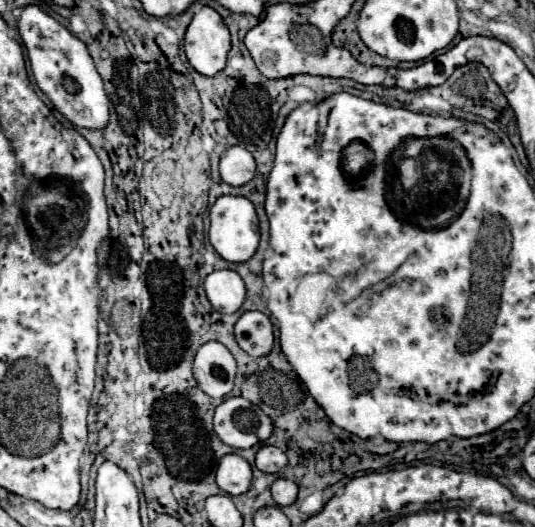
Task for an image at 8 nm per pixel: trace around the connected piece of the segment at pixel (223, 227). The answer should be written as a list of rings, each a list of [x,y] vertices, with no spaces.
[[[219,196],[209,210],[209,242],[227,262],[247,262],[259,246],[259,220],[245,196]]]

